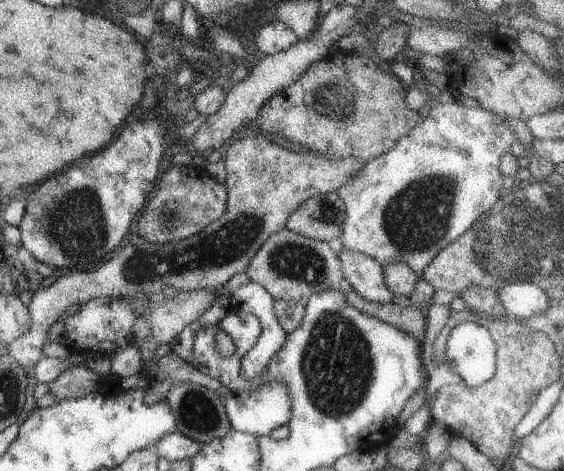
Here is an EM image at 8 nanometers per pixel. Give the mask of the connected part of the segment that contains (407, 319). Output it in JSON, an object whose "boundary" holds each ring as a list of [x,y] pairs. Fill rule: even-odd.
{"boundary":[[[352,290],[344,295],[347,305],[351,305],[356,311],[392,325],[395,329],[411,335],[415,341],[420,343],[423,341],[423,335],[427,328],[425,311],[419,311],[413,306],[401,307],[392,302],[387,305],[377,305],[377,303],[361,299]]]}

